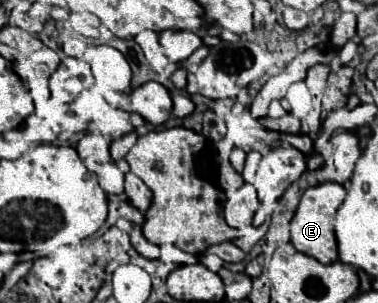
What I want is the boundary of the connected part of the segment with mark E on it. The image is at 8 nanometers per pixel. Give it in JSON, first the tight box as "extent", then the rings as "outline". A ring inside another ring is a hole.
{"extent":[291,183,347,263],"outline":[[[321,183],[317,187],[309,187],[301,195],[301,203],[291,219],[291,243],[297,251],[315,257],[321,263],[335,263],[337,261],[337,243],[333,231],[333,217],[343,203],[347,191],[339,183]]]}

